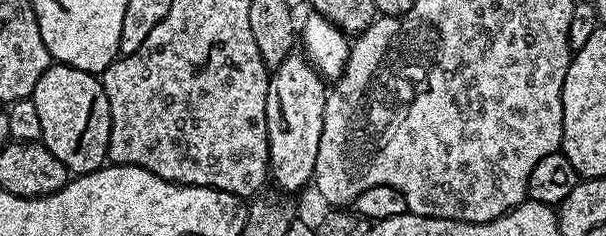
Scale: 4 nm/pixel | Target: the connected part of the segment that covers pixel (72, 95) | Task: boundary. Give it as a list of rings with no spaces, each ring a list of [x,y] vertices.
[[[52,64],[37,80],[33,95],[41,120],[41,141],[72,175],[91,174],[108,161],[111,113],[98,77],[72,66]]]

